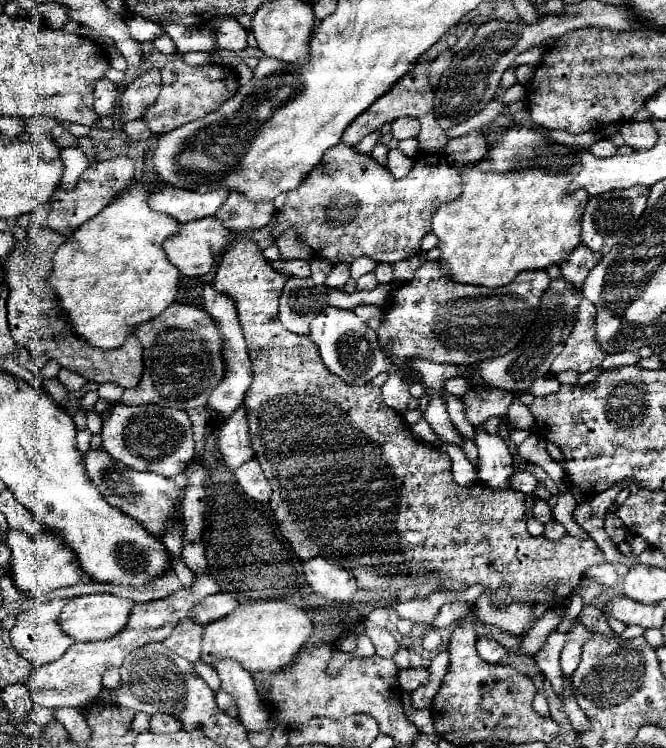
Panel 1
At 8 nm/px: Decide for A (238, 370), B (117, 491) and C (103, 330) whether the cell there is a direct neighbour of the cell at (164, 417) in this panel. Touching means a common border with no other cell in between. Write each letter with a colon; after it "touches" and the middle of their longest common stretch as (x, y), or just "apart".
A: apart
B: touches (132, 467)
C: apart

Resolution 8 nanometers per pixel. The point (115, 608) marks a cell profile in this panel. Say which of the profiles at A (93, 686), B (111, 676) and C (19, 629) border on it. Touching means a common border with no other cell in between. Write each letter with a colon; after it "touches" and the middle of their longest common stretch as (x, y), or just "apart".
A: touches (112, 635)
B: apart
C: touches (59, 623)

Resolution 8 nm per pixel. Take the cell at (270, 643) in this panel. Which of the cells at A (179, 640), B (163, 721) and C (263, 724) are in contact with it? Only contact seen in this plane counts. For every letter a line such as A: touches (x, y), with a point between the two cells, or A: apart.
A: touches (201, 642)
B: apart
C: touches (237, 663)

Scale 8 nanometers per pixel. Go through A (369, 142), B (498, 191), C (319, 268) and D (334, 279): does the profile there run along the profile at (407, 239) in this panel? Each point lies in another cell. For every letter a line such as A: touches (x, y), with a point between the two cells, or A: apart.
A: touches (360, 151)
B: touches (448, 201)
C: touches (324, 259)
D: touches (342, 263)

